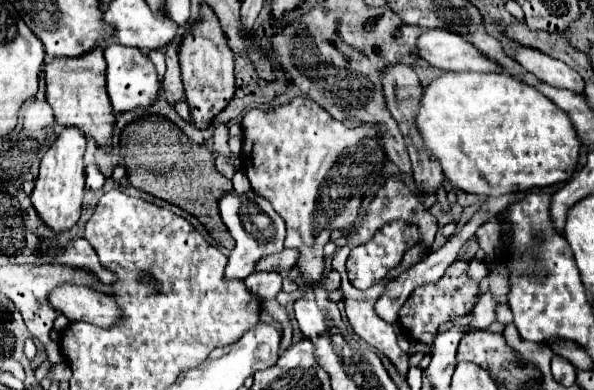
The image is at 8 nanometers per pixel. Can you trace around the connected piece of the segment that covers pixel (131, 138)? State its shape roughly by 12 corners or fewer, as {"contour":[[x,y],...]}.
{"contour":[[172,122],[124,128],[134,188],[190,212],[234,248],[218,212],[232,182]]}

